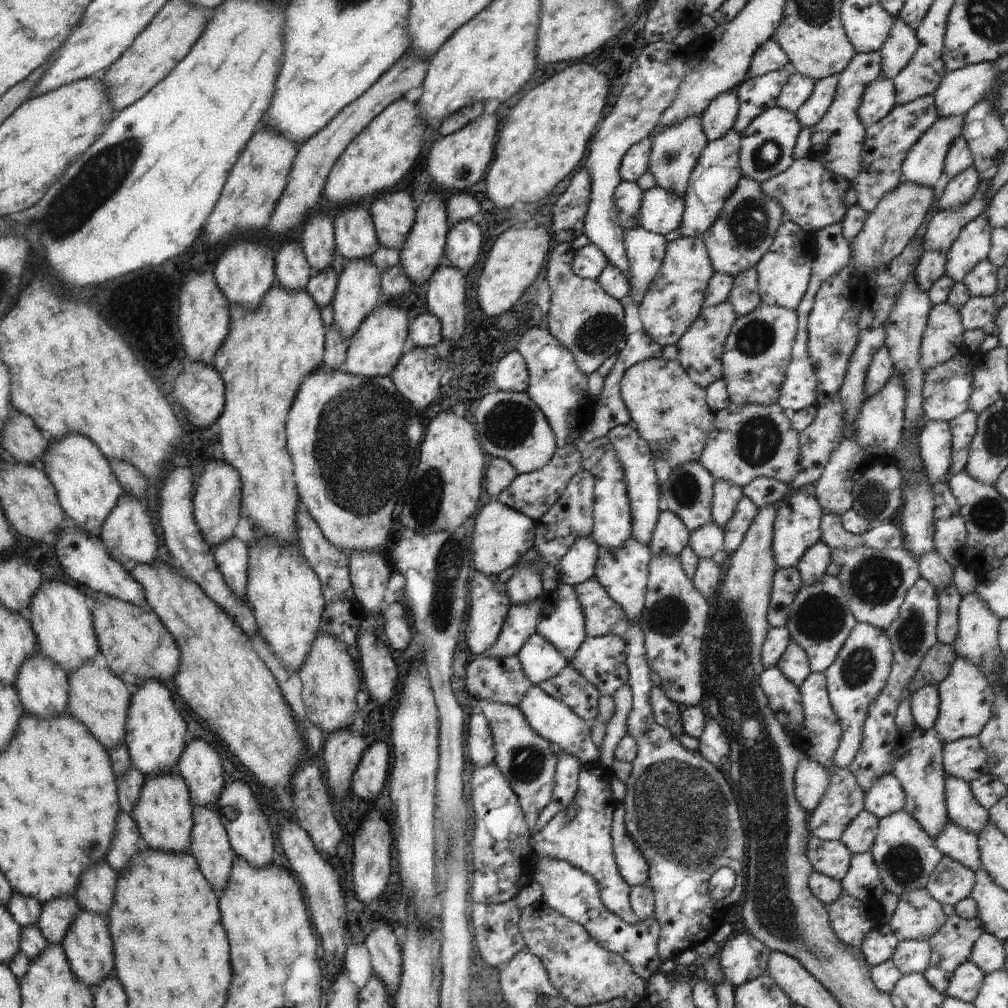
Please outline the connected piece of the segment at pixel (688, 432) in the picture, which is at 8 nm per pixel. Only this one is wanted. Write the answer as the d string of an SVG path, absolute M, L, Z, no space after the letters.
M654 357L624 371L620 381L622 400L640 436L648 442L654 456L666 456L672 467L698 462L714 428L714 413L706 404L706 390L690 380L677 361Z

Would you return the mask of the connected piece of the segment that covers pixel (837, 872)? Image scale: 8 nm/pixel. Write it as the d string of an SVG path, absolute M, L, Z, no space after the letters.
M810 835L806 856L813 870L841 881L848 872L852 853L838 841L825 841Z

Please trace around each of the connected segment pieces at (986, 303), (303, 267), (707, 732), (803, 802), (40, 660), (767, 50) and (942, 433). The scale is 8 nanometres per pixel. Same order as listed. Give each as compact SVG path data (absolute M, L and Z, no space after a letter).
M970 297L959 310L962 326L966 331L984 328L986 324L994 323L1000 308L994 304L995 298Z
M286 242L278 256L275 254L276 283L286 290L304 290L313 275L312 268L302 252L301 242Z
M707 717L704 732L700 735L698 742L699 753L708 762L711 762L722 773L730 770L729 740L717 720Z
M806 756L800 760L794 773L794 792L798 804L808 816L822 802L828 786L830 776L824 766Z
M39 647L36 648L36 652L30 656L30 659L20 666L14 686L25 710L31 714L36 714L38 718L46 720L50 716L58 716L58 713L67 710L70 690L68 674L58 664L48 660L40 652Z
M771 38L766 40L764 44L754 53L754 58L750 63L750 70L746 72L746 78L754 78L763 74L782 70L789 60L786 53L777 41Z
M926 420L918 435L919 453L929 481L947 482L950 468L950 425L946 421Z

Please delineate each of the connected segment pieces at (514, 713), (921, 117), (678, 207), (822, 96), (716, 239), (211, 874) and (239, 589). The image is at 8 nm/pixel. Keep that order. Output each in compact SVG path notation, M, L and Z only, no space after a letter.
M479 700L476 708L484 715L490 726L494 740L494 764L506 777L506 782L510 783L510 788L518 798L518 804L526 816L526 824L533 831L536 828L536 820L540 818L540 812L554 798L554 772L556 772L556 764L558 764L557 752L552 750L552 743L542 736L538 736L538 733L530 728L519 708L509 704L490 702L490 700Z
M923 96L906 106L894 107L884 120L880 120L878 124L872 124L870 128L865 128L862 172L859 172L854 180L849 180L850 186L856 192L858 206L862 206L866 212L871 213L887 192L898 188L898 184L904 179L901 170L904 157L935 120L938 120L938 110L934 106L934 96Z
M654 186L643 192L638 224L650 232L665 235L681 225L684 209L682 196Z
M839 75L829 76L814 83L810 98L796 110L796 118L800 121L801 128L812 128L826 112L834 100L838 86Z
M744 175L740 176L738 188L726 200L714 224L701 234L715 272L736 278L740 272L756 268L762 256L769 251L784 215L781 204L766 196L761 184Z
M193 805L192 808L192 834L187 852L198 862L198 866L204 874L208 884L213 888L218 897L222 894L222 888L230 882L230 868L234 862L236 853L232 850L229 836L218 814L210 806Z
M237 536L213 547L213 555L220 574L238 600L246 598L246 580L249 580L248 546Z

